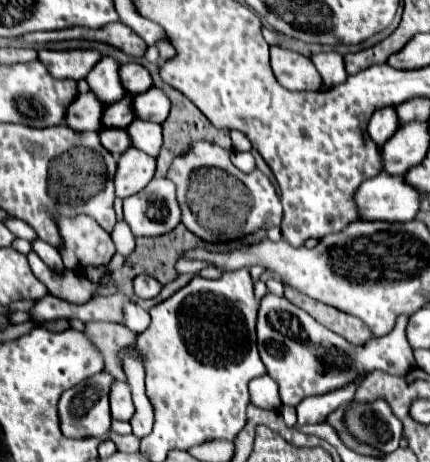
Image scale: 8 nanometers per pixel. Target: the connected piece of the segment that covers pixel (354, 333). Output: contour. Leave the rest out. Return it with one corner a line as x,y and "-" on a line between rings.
284,285
284,297
288,301
292,301
294,305
302,307
306,313
314,315
314,319
318,323
322,323
324,327
328,327
330,331
334,331
336,335
344,337
346,341
350,341
354,345
364,345
366,339
372,337
372,331
358,317
352,317
352,315
348,315
344,311
338,311
338,309
334,309
330,305
318,303
318,301
310,299
308,295
302,295
294,287

